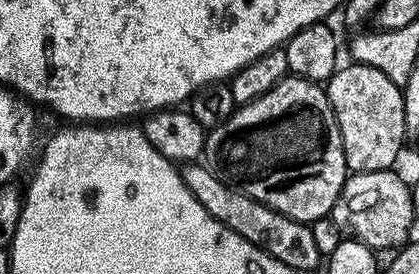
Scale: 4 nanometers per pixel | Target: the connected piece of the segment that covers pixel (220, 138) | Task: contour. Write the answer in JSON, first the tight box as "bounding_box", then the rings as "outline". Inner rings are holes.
{"bounding_box":[202,74,349,225],"outline":[[[290,74],[277,82],[269,94],[261,94],[261,98],[253,102],[238,105],[228,120],[222,120],[216,128],[210,129],[203,141],[202,159],[215,175],[223,177],[249,198],[310,225],[330,217],[349,175],[341,130],[326,91],[316,81]]]}

